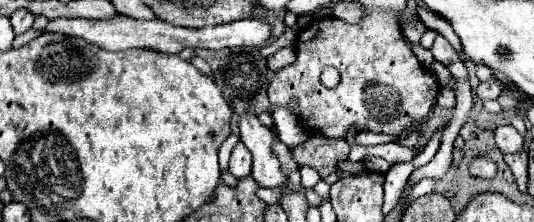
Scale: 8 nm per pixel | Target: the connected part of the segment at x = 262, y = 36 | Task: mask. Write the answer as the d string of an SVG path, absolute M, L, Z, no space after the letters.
M114 16L112 20L50 20L46 32L62 32L68 36L80 36L86 42L98 44L104 50L146 48L160 54L178 54L184 48L238 48L238 46L264 46L272 36L272 26L264 18L240 18L226 24L214 24L204 28L182 28L166 24L164 20L134 20L126 16Z

